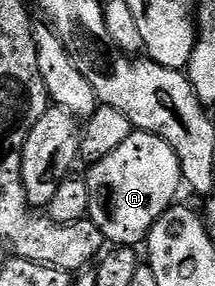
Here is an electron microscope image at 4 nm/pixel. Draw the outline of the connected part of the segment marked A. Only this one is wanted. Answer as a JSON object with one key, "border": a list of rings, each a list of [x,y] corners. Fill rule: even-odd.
{"border":[[[133,131],[126,143],[110,151],[86,173],[90,191],[88,217],[102,231],[105,242],[113,246],[133,247],[147,242],[148,232],[166,210],[177,200],[176,192],[182,189],[178,155],[158,135]]]}

